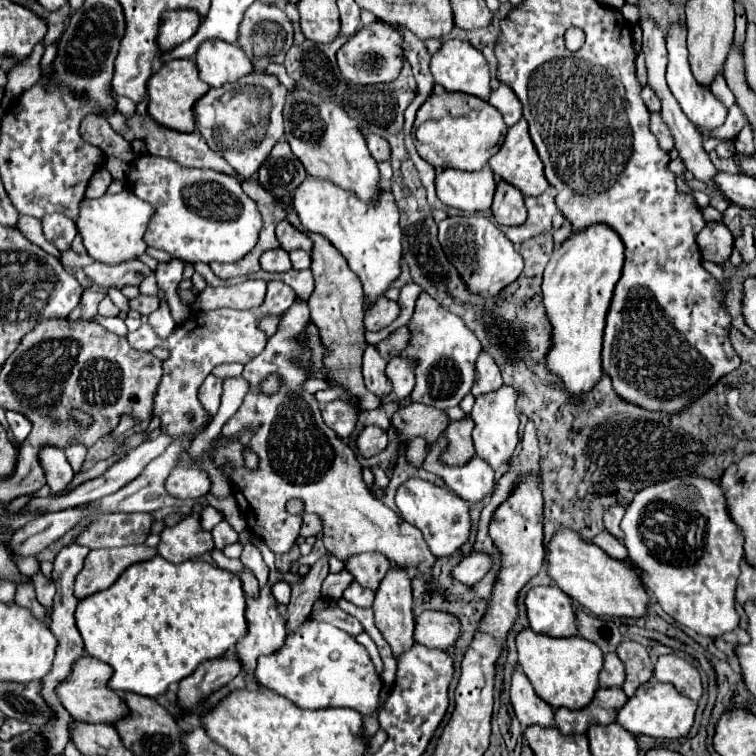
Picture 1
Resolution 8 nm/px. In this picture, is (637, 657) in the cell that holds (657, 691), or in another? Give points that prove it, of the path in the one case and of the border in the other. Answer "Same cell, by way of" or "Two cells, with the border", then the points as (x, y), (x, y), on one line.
Two cells, with the border (629, 697), (632, 697), (636, 690), (641, 685), (644, 685), (644, 682), (648, 682), (653, 677)

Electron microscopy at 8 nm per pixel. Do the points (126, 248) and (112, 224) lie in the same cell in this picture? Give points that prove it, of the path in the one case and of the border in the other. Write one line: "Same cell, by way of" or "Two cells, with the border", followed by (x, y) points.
Same cell, by way of (120, 236)

